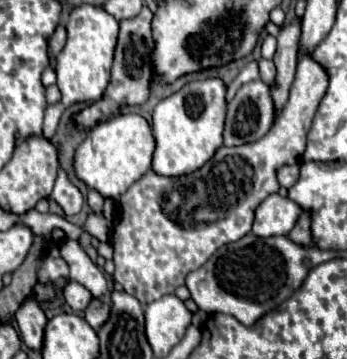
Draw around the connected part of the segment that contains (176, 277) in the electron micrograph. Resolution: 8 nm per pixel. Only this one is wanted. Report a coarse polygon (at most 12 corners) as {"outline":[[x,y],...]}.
{"outline":[[299,56],[259,142],[147,172],[117,200],[113,278],[141,304],[217,248],[287,236],[275,194],[327,82]]}

